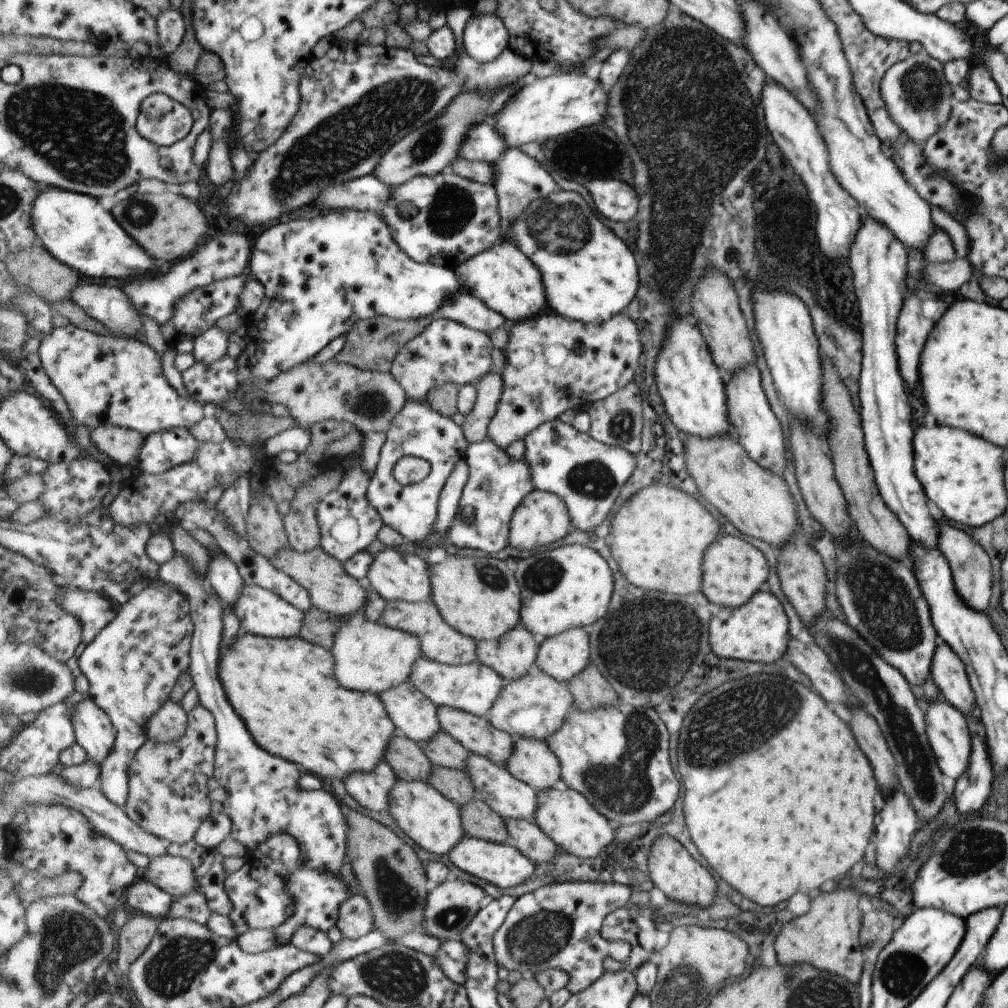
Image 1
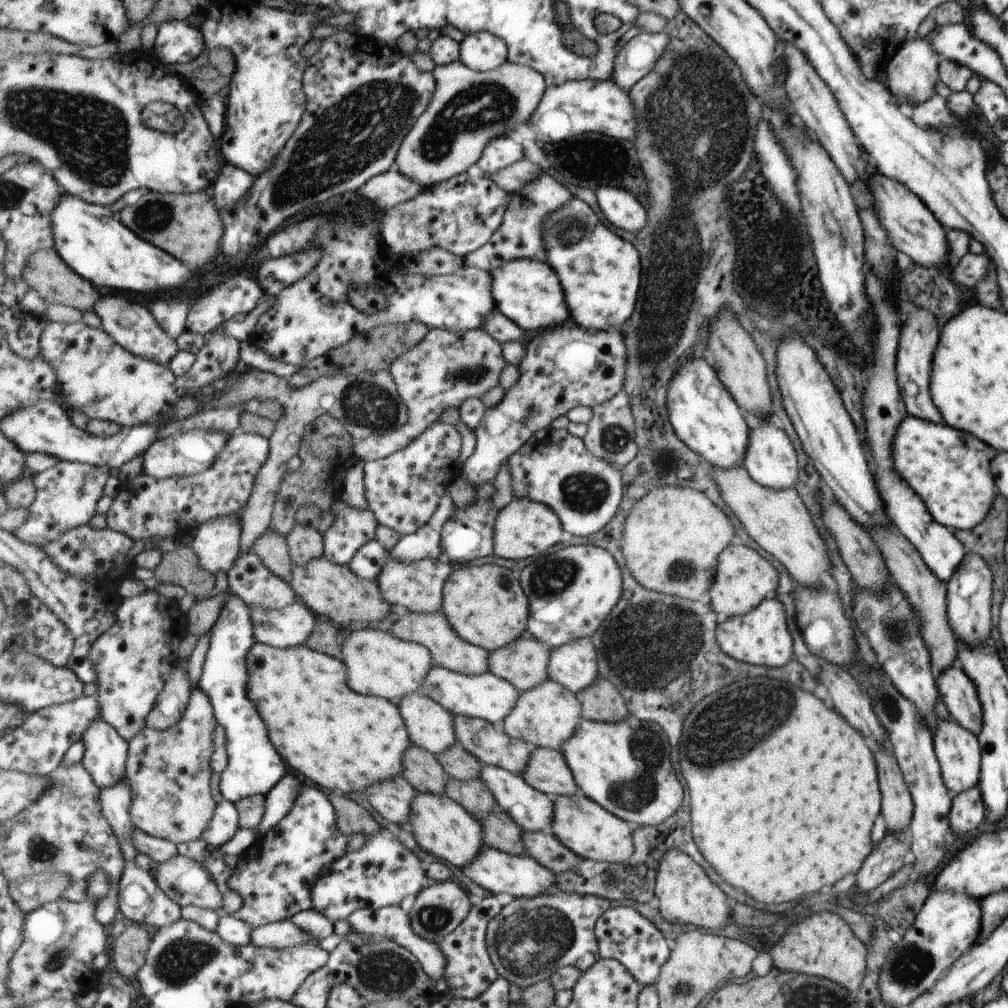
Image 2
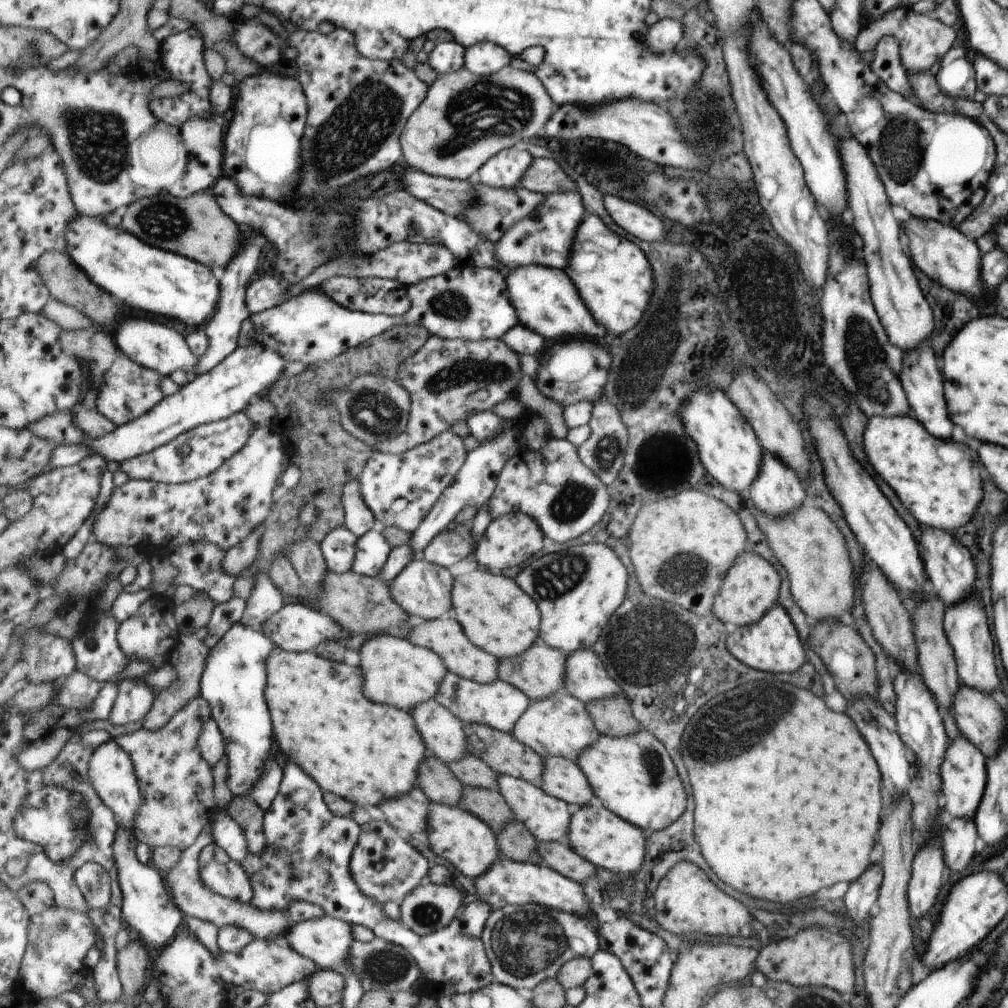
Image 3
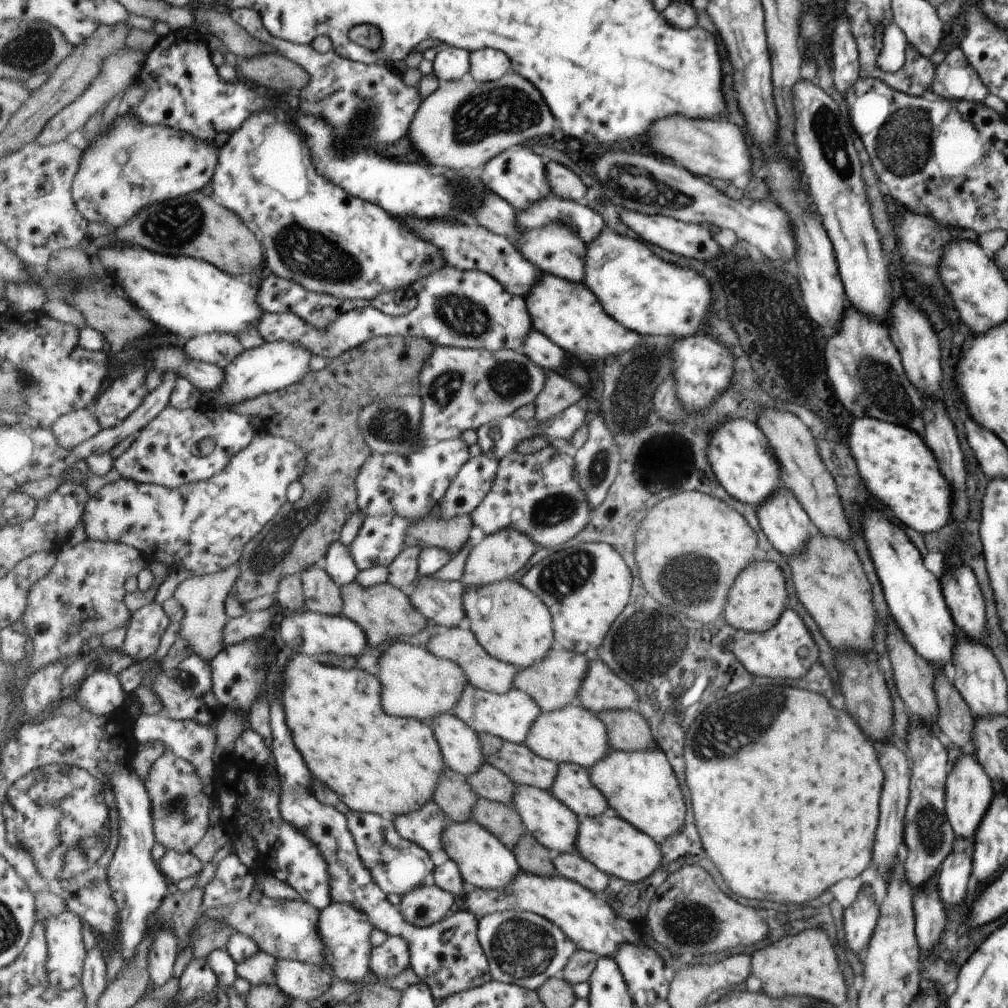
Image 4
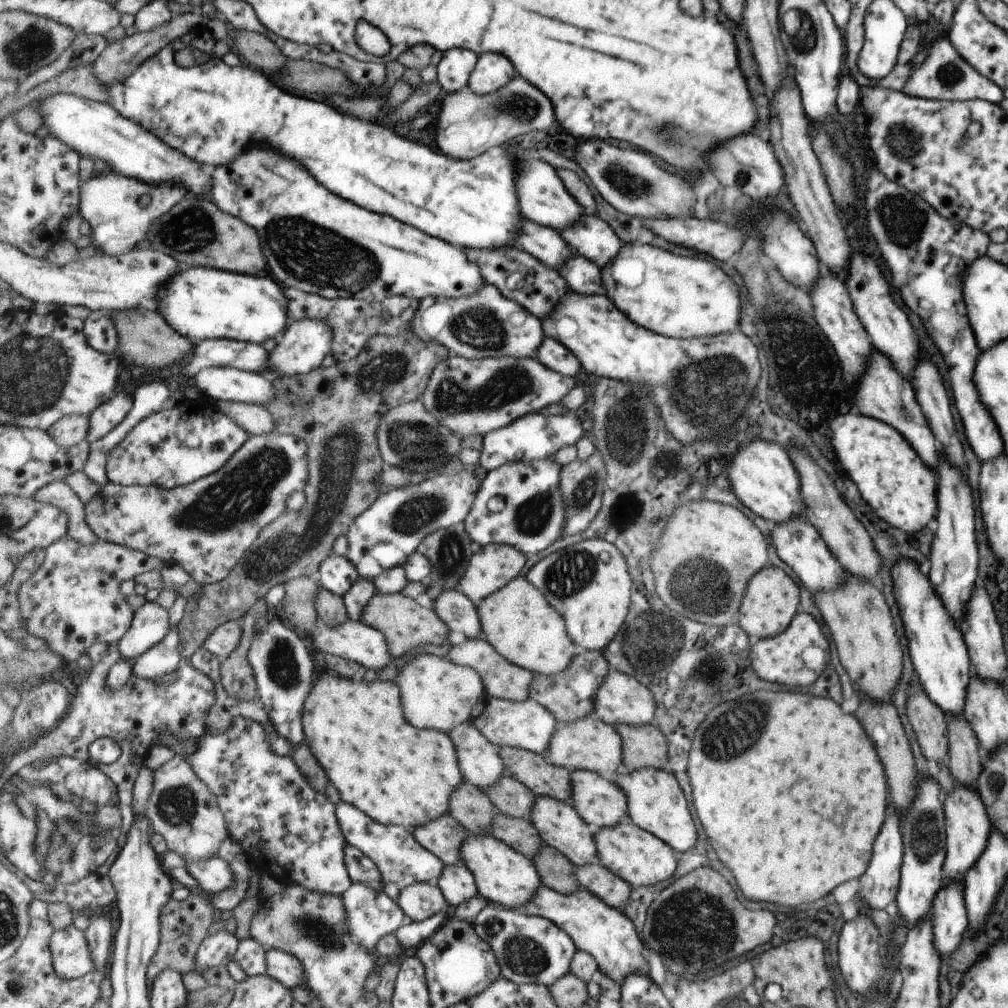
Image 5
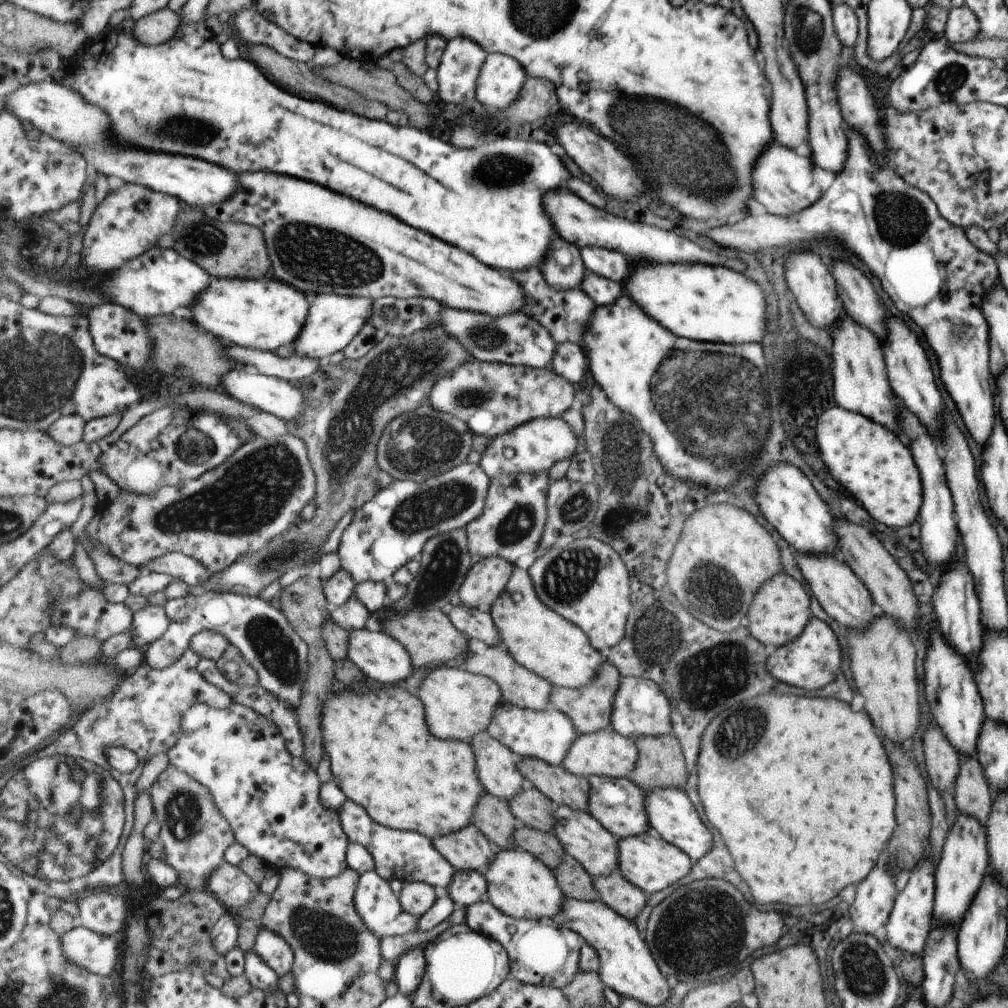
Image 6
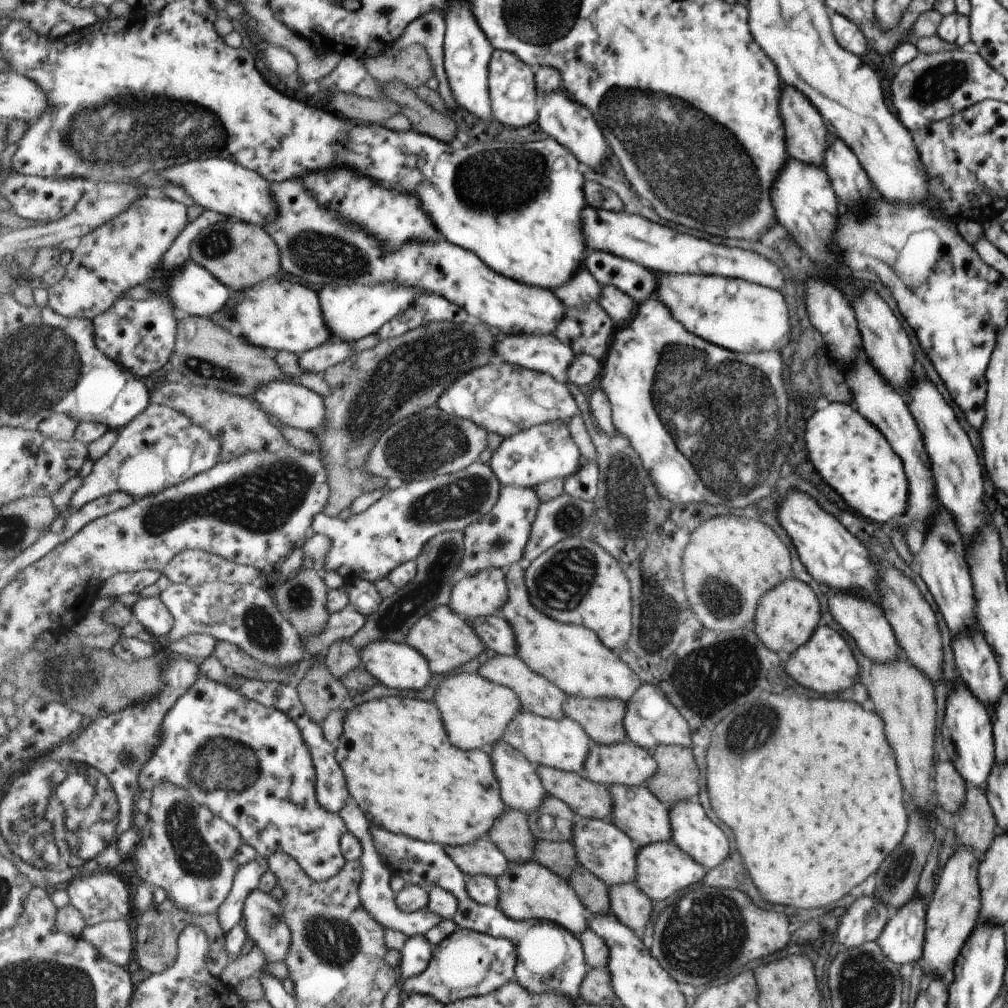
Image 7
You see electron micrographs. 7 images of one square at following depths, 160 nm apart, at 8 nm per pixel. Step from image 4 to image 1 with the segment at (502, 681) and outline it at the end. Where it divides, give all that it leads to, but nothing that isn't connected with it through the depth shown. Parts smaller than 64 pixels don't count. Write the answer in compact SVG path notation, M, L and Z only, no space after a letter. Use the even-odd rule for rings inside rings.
M393 599L386 601L381 621L390 627L416 634L420 638L423 654L431 660L448 665L461 665L472 663L473 661L479 663L476 656L477 641L453 628L444 619L439 607L436 606L435 601L432 599L419 603Z

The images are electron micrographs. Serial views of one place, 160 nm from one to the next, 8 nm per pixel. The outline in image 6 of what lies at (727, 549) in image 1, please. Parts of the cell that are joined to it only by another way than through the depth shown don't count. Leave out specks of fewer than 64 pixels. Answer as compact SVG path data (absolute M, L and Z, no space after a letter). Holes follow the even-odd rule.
M779 572L769 579L757 592L748 608L748 614L743 625L752 634L753 639L769 649L792 643L809 620L809 596L803 586L795 578L784 572Z

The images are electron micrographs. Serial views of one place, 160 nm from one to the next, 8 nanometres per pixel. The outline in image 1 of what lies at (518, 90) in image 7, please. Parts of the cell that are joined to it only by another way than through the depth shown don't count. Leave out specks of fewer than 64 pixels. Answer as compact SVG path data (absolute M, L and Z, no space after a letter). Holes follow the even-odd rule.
M497 13L471 16L462 40L470 57L482 63L497 62L511 43L509 29Z

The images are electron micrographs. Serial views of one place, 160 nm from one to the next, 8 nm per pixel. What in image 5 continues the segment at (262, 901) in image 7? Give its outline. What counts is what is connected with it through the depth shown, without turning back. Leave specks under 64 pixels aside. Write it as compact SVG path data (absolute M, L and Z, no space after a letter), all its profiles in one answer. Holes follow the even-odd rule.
M215 856L213 860L201 860L201 864L186 864L189 874L199 882L199 888L209 896L227 892L233 880L233 870L229 862ZM271 948L267 951L268 970L267 974L287 988L296 990L297 986L303 985L303 974L305 970L303 964L293 954L288 954L285 950Z

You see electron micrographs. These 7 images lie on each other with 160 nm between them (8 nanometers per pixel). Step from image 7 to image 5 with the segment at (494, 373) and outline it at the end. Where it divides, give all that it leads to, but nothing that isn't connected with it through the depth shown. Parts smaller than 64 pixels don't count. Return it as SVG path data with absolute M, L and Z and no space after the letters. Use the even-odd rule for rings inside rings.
M451 354L432 373L429 386L420 400L441 424L451 428L459 436L465 437L479 434L484 437L491 432L515 423L520 418L523 418L523 416L540 413L543 408L549 408L549 406L562 403L563 398L573 388L576 388L578 382L575 379L575 377L565 376L546 368L540 361L534 358L517 359L505 357L471 360Z

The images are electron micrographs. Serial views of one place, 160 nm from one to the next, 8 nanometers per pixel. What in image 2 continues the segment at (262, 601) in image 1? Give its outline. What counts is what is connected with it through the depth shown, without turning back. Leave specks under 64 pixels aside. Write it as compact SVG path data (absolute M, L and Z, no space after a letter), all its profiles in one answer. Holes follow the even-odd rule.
M300 600L282 609L259 607L250 615L257 642L282 649L307 644L319 617Z

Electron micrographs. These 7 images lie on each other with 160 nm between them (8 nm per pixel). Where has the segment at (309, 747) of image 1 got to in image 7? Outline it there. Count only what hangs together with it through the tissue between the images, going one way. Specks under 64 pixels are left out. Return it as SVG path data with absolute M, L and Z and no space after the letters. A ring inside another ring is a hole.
M387 696L378 700L369 700L369 702L360 704L347 711L343 728L345 728L345 732L343 732L343 736L341 736L336 747L337 762L343 768L351 798L361 806L361 810L367 814L369 822L375 827L385 828L385 830L396 834L405 834L405 836L409 836L413 840L440 843L444 846L465 846L473 844L475 840L479 840L483 836L489 836L493 826L495 826L495 822L508 809L504 798L501 797L501 782L496 774L493 758L488 753L483 752L483 750L455 748L451 744L451 740L449 740L447 730L445 730L443 713L441 713L439 706L434 704L434 702L417 700L417 698L405 698L405 696Z

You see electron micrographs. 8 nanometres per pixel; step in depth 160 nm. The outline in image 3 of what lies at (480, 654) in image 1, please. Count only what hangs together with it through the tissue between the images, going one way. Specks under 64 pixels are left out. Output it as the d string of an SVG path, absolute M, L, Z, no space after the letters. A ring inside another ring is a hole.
M541 642L529 648L524 655L512 659L503 659L500 668L500 678L512 686L527 693L531 701L543 701L565 688L568 678L568 655L560 649Z

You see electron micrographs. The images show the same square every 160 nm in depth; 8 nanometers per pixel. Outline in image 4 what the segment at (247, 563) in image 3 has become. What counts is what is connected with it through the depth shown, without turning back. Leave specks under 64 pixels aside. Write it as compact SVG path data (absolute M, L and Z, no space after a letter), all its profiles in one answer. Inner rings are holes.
M237 562L217 574L188 578L178 586L175 596L173 596L181 614L184 615L179 634L188 640L189 645L194 648L195 654L208 663L226 647L224 630L231 619L226 611L226 600L235 590L239 572L241 570L239 570Z

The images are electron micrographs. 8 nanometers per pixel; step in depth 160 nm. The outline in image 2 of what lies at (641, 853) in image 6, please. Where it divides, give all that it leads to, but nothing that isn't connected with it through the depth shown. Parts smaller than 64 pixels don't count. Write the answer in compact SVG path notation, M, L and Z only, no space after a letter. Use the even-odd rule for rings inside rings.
M587 795L556 796L555 819L550 831L573 852L585 859L606 863L624 863L636 851L633 840L635 826L615 816Z

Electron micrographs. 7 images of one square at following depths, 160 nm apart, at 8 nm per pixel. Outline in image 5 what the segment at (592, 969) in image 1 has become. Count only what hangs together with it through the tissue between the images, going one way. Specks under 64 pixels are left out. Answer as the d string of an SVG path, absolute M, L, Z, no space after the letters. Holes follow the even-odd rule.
M484 898L485 908L474 923L477 934L491 944L500 961L502 977L517 985L543 984L551 987L557 980L572 972L573 958L578 952L576 942L559 925L551 920L511 910Z

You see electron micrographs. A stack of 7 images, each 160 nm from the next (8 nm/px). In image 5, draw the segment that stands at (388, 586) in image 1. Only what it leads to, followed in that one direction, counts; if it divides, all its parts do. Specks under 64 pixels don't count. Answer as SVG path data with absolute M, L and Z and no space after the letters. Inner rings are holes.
M459 588L445 590L434 602L434 610L451 631L463 633L469 639L483 638L484 621L481 612Z

